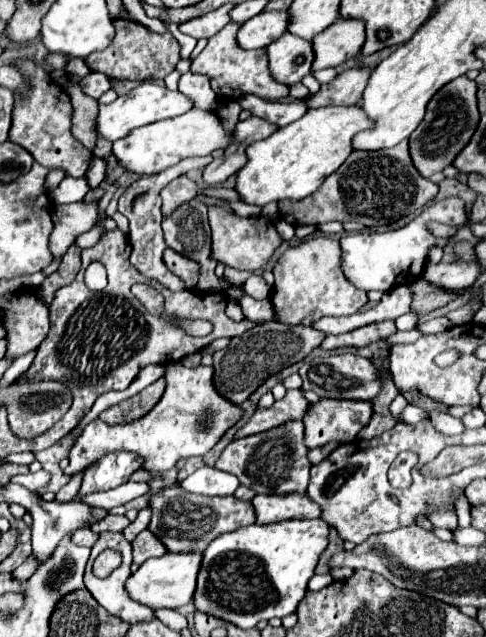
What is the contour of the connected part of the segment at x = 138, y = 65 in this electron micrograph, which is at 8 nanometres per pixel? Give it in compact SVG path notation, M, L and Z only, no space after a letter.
M115 18L115 30L117 34L113 42L105 50L89 54L89 58L85 60L89 70L103 72L111 80L137 80L137 82L163 80L169 72L175 70L179 62L179 42L169 32L155 34L147 30L143 24L127 18Z

